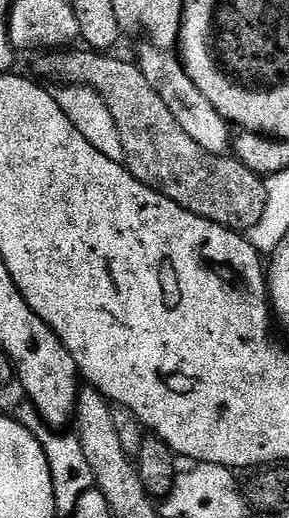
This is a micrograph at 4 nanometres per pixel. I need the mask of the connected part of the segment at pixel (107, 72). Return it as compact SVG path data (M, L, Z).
M91 48L69 49L67 52L44 52L36 62L35 77L40 80L49 78L55 84L66 86L91 86L100 94L100 101L105 102L116 121L118 132L122 136L124 162L128 171L142 184L157 190L162 196L174 200L182 208L210 220L214 224L222 224L237 232L250 232L258 220L262 220L262 212L266 212L265 179L255 174L250 168L241 164L235 156L211 154L204 151L186 134L182 124L175 118L162 100L154 86L149 84L146 76L135 61L127 62L124 58L111 58L108 52L97 52Z

